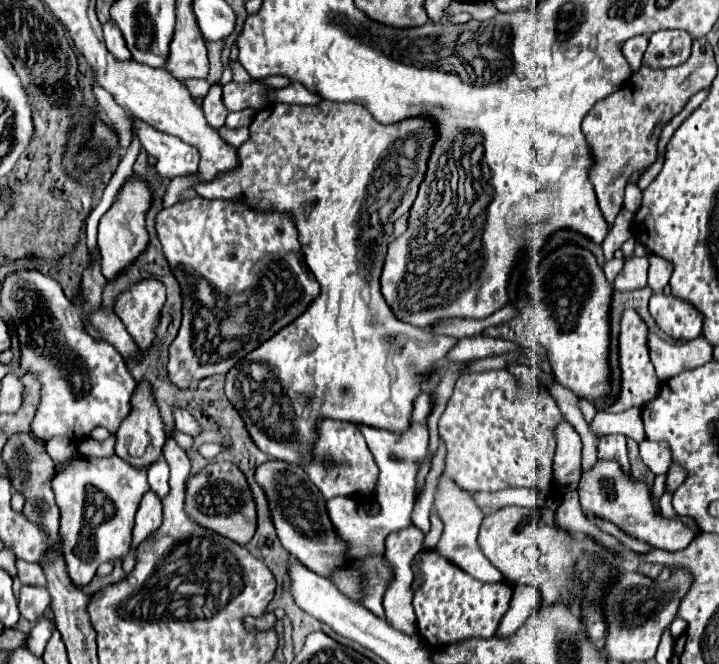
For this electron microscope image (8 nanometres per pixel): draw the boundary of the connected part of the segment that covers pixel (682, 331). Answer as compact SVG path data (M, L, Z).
M653 294L649 300L649 310L657 320L659 328L673 338L691 340L701 334L701 312L673 294Z

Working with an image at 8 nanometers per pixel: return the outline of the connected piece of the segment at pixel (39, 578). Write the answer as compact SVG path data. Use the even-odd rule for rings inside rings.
M17 560L17 570L19 570L19 580L21 584L45 584L45 574L43 568L33 564L33 562L25 562L25 560Z

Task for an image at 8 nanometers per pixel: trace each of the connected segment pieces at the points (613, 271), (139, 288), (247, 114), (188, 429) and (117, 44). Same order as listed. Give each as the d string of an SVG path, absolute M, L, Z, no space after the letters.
M613 258L611 262L607 262L605 266L603 266L603 272L605 272L605 278L609 280L609 282L613 282L615 280L615 276L621 272L624 265L623 258Z
M143 280L117 298L117 316L139 348L149 348L155 338L159 310L165 302L165 288L157 280Z
M246 108L240 111L231 112L228 114L225 124L229 128L235 128L235 126L249 126L251 120L254 119L256 112L253 112L253 109Z
M177 408L177 410L173 410L173 419L175 428L178 431L181 431L189 436L197 436L199 432L201 432L201 428L199 428L199 422L191 416L191 412L188 410L181 410L181 408Z
M107 22L103 26L103 38L105 38L105 44L107 44L107 50L115 56L115 60L129 60L129 50L125 48L125 40L121 36L121 32L117 32L117 26L113 22Z

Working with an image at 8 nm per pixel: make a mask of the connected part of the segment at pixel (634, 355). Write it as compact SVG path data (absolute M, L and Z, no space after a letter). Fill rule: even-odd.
M625 308L621 314L621 328L619 334L619 362L621 368L621 390L617 400L607 410L610 413L619 413L627 408L643 408L649 400L653 400L659 392L659 378L655 374L655 368L649 360L649 348L645 346L647 338L647 324L643 322L633 308Z

